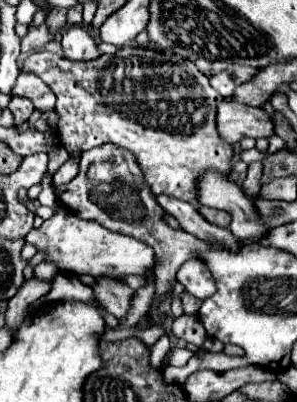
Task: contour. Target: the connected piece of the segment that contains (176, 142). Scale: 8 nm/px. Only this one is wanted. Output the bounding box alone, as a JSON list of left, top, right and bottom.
[24,47,232,203]

